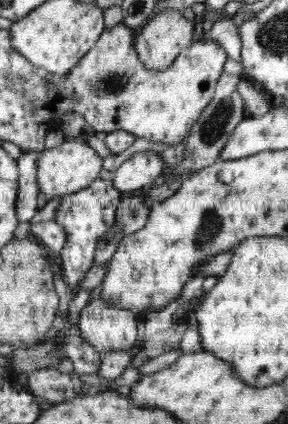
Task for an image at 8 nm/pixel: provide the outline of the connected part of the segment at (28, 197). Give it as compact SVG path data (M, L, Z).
M30 151L29 155L24 152L17 159L19 187L16 199L16 216L20 223L32 221L34 214L39 210L36 205L39 188L37 180L35 180L35 165L33 165L36 155L37 153L34 151Z

